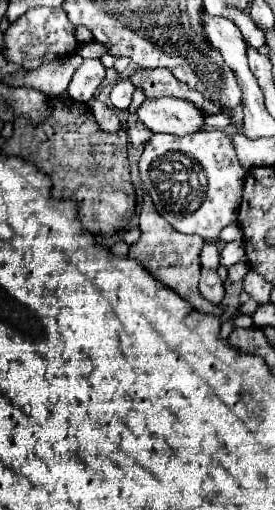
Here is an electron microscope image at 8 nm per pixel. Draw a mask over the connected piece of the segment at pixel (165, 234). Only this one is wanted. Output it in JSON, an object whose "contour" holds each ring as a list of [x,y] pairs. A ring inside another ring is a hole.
{"contour":[[[145,196],[145,202],[143,202],[143,210],[141,210],[141,216],[139,216],[139,230],[141,230],[141,238],[133,246],[129,246],[129,258],[143,264],[145,270],[155,280],[163,282],[169,290],[177,292],[183,300],[193,304],[197,310],[215,312],[217,304],[211,304],[211,302],[203,300],[199,290],[197,290],[197,282],[199,282],[199,276],[201,276],[199,254],[201,254],[201,248],[203,248],[205,240],[201,240],[201,236],[189,236],[189,234],[175,232],[171,228],[171,224],[167,224],[161,218],[161,214],[155,210],[155,204],[149,200],[149,196]]]}

